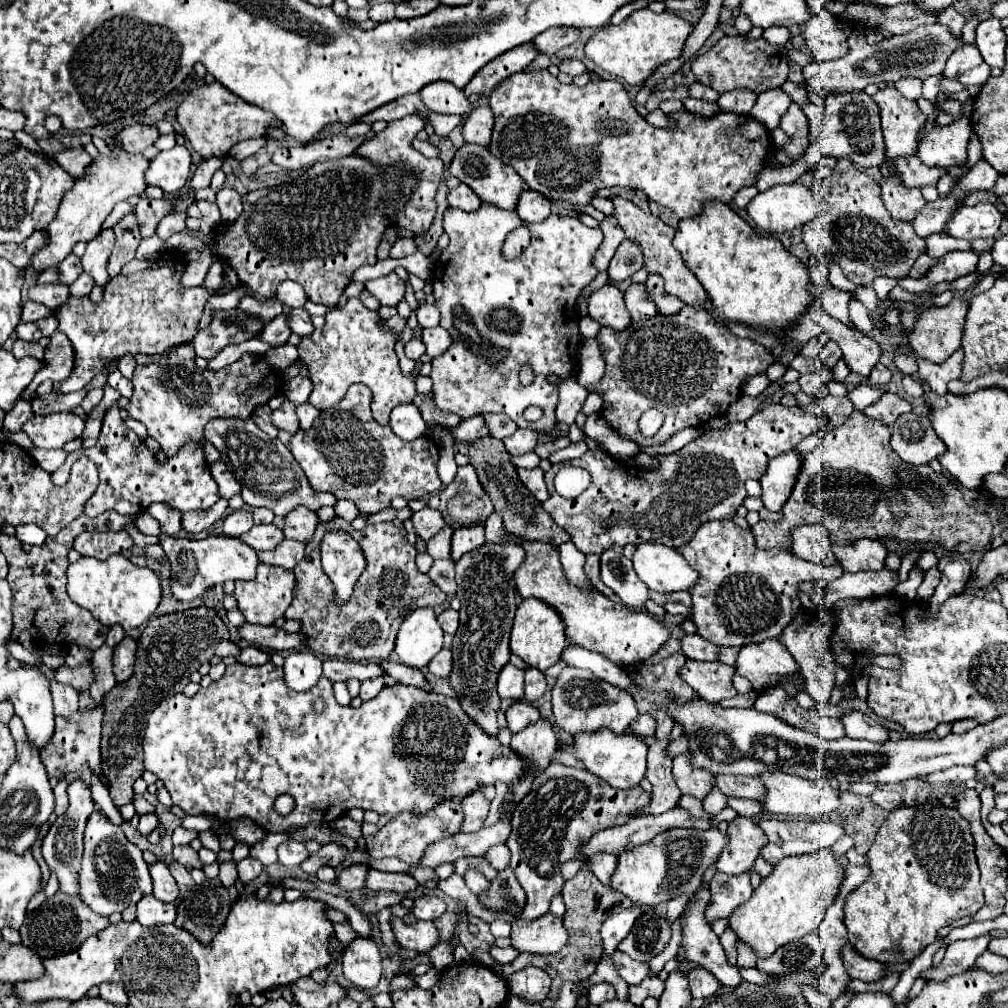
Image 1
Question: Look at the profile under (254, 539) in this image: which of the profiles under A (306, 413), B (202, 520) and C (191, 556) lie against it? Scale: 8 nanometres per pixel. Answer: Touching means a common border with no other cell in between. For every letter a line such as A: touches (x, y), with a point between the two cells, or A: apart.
A: apart
B: apart
C: touches (245, 544)

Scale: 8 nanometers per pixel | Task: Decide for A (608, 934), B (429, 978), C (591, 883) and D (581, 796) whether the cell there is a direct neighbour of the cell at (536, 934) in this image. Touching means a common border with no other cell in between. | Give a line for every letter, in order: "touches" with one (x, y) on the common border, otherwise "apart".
A: apart
B: apart
C: touches (555, 952)
D: touches (533, 920)

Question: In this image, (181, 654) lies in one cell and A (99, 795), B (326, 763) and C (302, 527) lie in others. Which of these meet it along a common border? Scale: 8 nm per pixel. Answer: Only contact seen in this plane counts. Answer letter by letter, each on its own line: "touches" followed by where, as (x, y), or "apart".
A: touches (110, 797)
B: touches (142, 747)
C: apart

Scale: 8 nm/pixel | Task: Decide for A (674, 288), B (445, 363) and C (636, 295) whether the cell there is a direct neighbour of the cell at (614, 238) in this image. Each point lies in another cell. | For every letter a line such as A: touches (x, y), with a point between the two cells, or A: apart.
A: touches (618, 226)
B: touches (596, 250)
C: apart

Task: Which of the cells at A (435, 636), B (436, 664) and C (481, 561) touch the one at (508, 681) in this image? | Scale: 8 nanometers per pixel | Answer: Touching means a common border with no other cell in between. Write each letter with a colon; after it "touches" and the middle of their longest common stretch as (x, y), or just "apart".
A: apart
B: apart
C: touches (497, 680)

